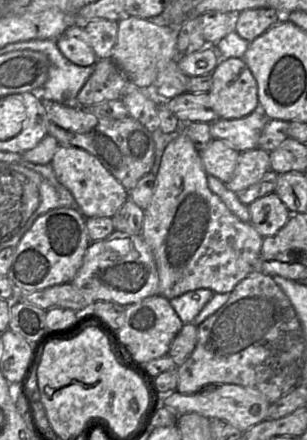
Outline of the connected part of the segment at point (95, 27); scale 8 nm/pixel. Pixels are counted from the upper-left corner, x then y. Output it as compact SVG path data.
M94 19L81 23L89 37L89 45L98 59L110 59L117 37L118 22Z

